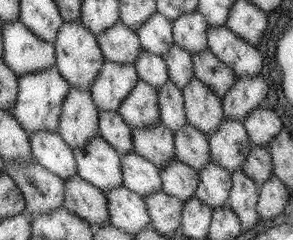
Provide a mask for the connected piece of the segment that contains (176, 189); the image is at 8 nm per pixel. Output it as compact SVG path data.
M173 160L171 164L160 169L163 192L186 202L196 195L199 185L199 172L181 160Z

